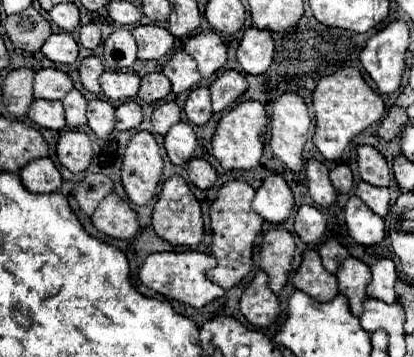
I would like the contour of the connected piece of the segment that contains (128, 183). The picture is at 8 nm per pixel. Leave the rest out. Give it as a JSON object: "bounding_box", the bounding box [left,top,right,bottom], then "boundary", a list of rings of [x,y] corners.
{"bounding_box":[121,131,163,205],"boundary":[[[149,131],[133,135],[123,155],[121,171],[123,187],[135,205],[145,205],[155,197],[155,189],[163,175],[163,157]]]}

